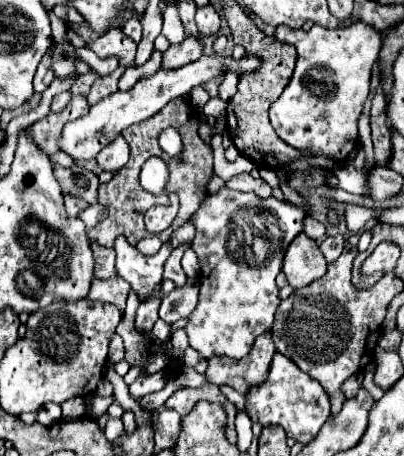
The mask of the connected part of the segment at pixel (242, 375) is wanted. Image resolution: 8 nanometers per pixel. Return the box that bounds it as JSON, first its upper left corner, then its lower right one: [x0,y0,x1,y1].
[205,332,275,394]

